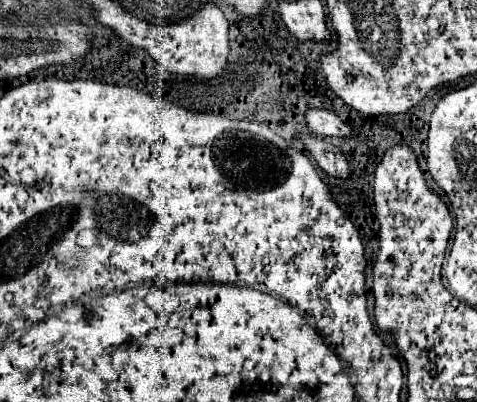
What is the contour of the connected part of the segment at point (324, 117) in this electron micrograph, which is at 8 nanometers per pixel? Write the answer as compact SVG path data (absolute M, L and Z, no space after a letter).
M309 107L305 111L305 119L307 119L307 125L313 133L317 133L319 137L347 137L351 135L351 129L331 111L325 111L325 109L317 109L317 107Z

